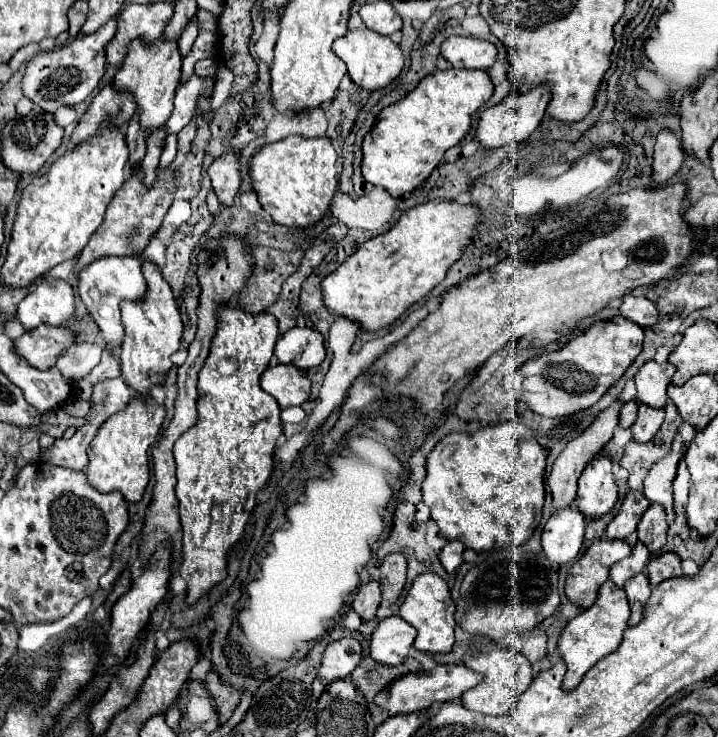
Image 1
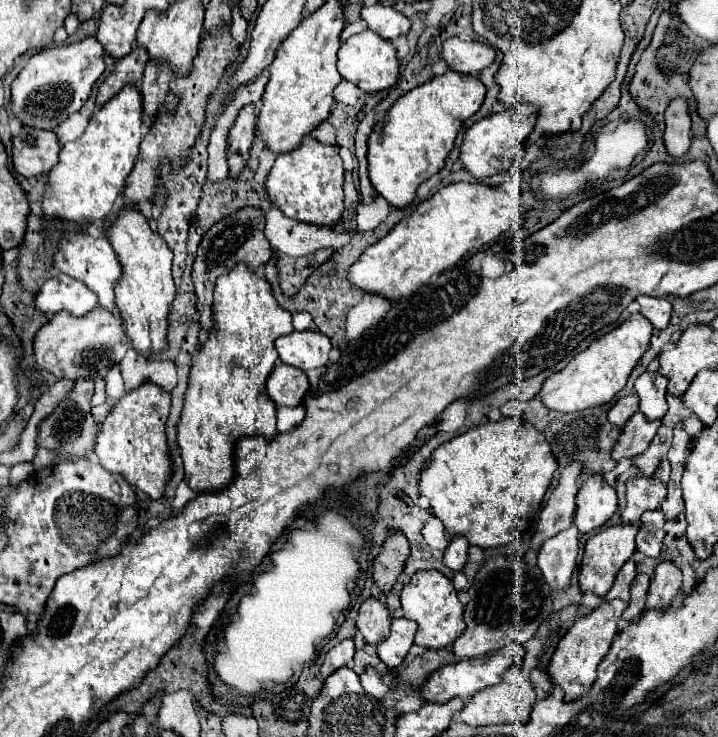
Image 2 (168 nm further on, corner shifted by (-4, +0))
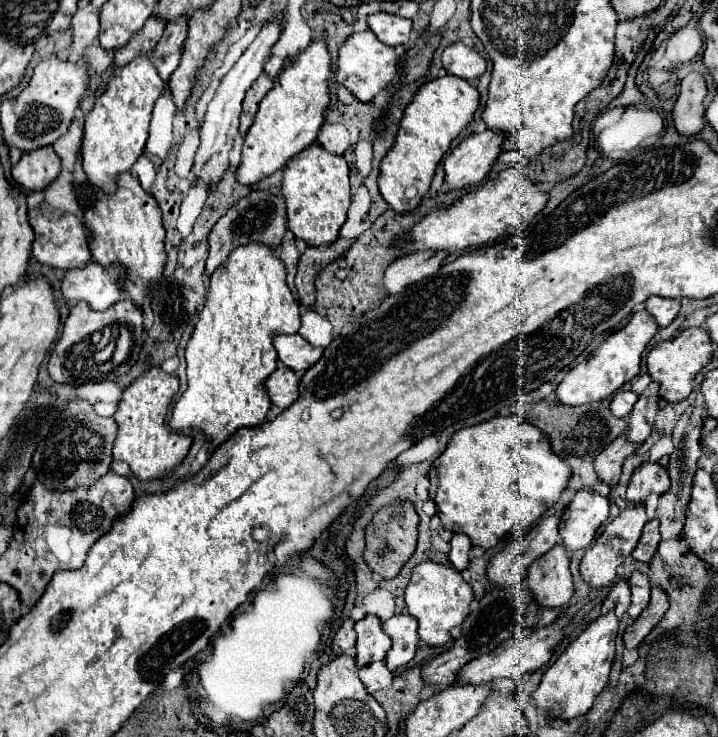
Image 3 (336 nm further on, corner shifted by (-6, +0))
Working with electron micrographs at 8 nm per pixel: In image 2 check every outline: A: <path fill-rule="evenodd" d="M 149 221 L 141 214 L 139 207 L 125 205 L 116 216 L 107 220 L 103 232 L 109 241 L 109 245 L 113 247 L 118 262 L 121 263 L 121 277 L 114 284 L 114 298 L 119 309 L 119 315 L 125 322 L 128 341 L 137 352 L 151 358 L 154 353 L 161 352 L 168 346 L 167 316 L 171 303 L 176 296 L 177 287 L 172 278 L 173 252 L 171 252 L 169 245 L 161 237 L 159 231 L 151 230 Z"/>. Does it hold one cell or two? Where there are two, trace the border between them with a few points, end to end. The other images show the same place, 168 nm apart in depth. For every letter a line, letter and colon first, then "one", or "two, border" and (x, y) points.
A: one

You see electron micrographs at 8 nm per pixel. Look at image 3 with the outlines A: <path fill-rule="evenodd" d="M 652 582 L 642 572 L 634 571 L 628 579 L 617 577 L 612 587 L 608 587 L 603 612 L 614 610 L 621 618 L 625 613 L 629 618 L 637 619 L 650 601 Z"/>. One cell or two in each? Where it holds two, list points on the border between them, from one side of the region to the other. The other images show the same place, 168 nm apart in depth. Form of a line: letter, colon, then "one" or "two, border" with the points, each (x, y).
A: two, border (628, 579), (631, 598), (626, 609), (627, 612)

